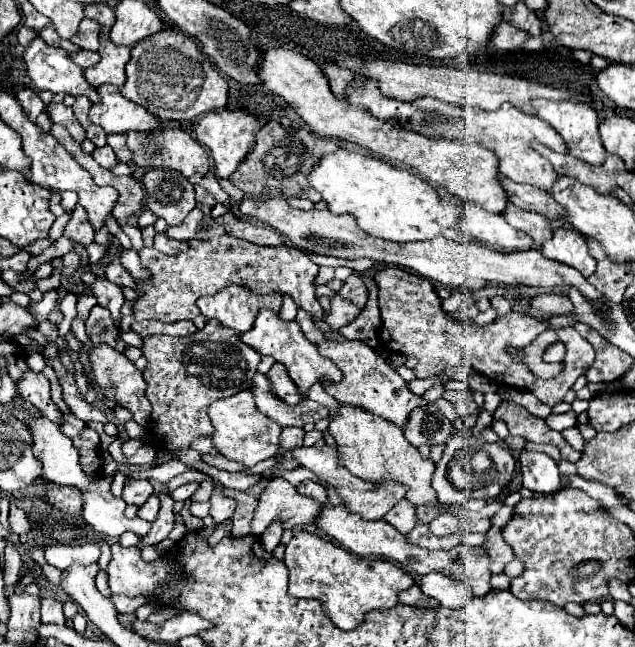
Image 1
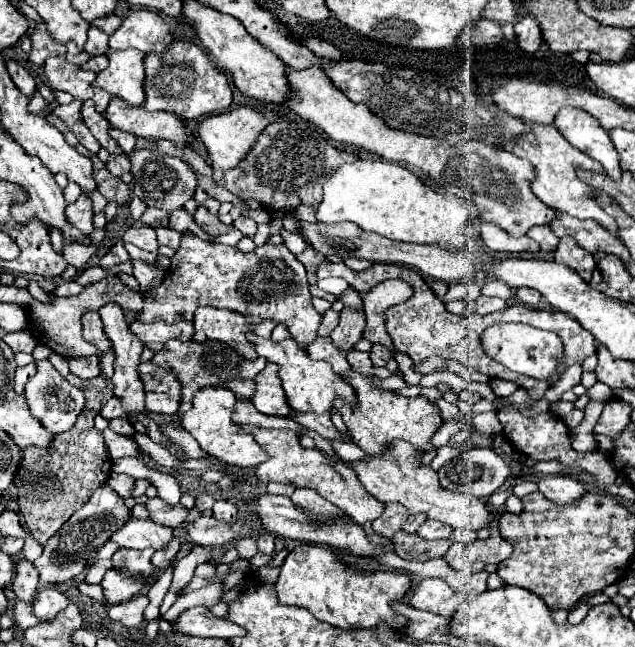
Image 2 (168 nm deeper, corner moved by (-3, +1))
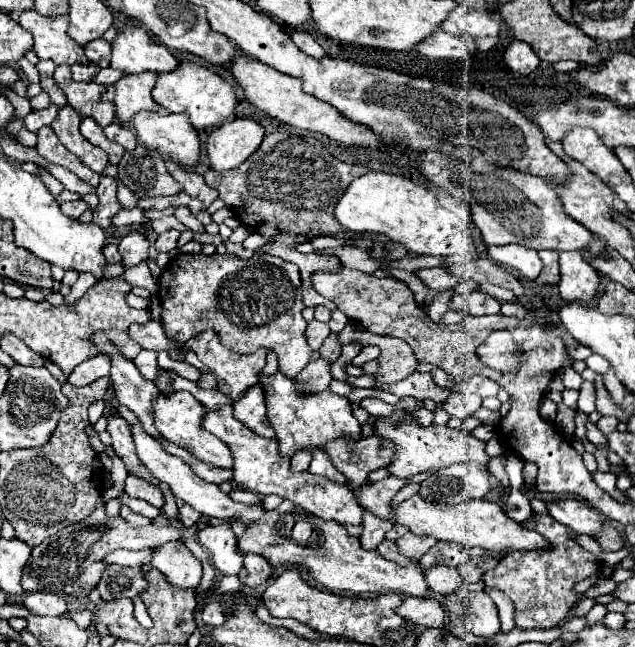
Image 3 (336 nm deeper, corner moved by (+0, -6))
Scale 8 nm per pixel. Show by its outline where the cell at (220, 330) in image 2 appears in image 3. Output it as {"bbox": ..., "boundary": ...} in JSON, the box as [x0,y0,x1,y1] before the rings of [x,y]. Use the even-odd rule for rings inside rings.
{"bbox":[184,330,264,402],"boundary":[[[214,330],[202,332],[200,336],[188,340],[184,344],[184,350],[196,352],[202,364],[208,366],[210,372],[216,376],[218,390],[232,398],[234,402],[240,400],[246,388],[260,382],[258,374],[262,372],[264,366],[256,364],[252,356],[240,356],[224,348]]]}

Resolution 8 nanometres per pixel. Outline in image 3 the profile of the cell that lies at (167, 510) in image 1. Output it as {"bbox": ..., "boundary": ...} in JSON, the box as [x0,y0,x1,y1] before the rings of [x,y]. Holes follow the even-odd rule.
{"bbox":[98,566,146,600],"boundary":[[[110,566],[104,570],[102,580],[98,582],[98,592],[102,600],[134,598],[146,588],[146,578],[140,568],[118,568]]]}

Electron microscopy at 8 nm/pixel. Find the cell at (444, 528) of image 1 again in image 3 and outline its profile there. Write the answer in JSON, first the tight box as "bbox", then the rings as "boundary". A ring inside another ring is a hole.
{"bbox":[396,532,436,560],"boundary":[[[406,532],[400,540],[396,540],[396,546],[400,550],[402,556],[410,558],[410,560],[420,560],[432,546],[436,544],[436,540],[432,540],[430,536],[416,536],[412,532]]]}

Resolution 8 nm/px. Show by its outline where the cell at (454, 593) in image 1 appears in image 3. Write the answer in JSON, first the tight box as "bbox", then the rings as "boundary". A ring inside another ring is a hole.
{"bbox":[396,596,446,628],"boundary":[[[406,596],[402,600],[402,604],[396,608],[396,612],[404,620],[410,620],[410,622],[422,626],[422,628],[444,628],[446,612],[440,606],[440,602],[434,600],[434,598]]]}

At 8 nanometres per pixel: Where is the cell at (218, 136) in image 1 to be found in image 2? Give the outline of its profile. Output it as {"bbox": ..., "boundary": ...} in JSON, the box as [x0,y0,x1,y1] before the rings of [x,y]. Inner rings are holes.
{"bbox":[199,107,267,181],"boundary":[[[239,107],[239,109],[231,109],[231,111],[225,111],[225,113],[215,113],[215,115],[209,115],[203,119],[203,123],[199,125],[199,137],[209,153],[209,159],[211,159],[211,167],[213,167],[213,179],[215,181],[221,181],[225,171],[233,169],[235,165],[239,165],[245,155],[253,149],[259,133],[267,127],[267,119],[253,111],[251,107]]]}

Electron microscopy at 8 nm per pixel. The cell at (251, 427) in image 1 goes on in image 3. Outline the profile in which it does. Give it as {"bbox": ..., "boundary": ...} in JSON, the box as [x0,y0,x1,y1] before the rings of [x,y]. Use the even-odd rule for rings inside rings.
{"bbox":[152,392,232,468],"boundary":[[[172,392],[172,396],[158,394],[156,400],[152,402],[154,426],[156,426],[156,430],[162,438],[170,440],[172,444],[176,444],[180,448],[186,448],[192,456],[196,456],[198,460],[202,460],[206,464],[214,464],[214,466],[220,466],[220,468],[232,468],[230,450],[216,436],[202,430],[202,426],[200,426],[204,410],[206,408],[190,392]]]}

